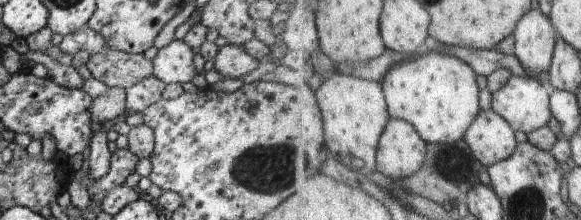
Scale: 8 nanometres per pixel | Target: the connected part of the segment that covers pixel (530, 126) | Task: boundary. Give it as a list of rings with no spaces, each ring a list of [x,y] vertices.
[[[515,75],[494,95],[492,108],[525,133],[547,127],[555,117],[553,94],[542,82],[542,79],[528,75]]]

